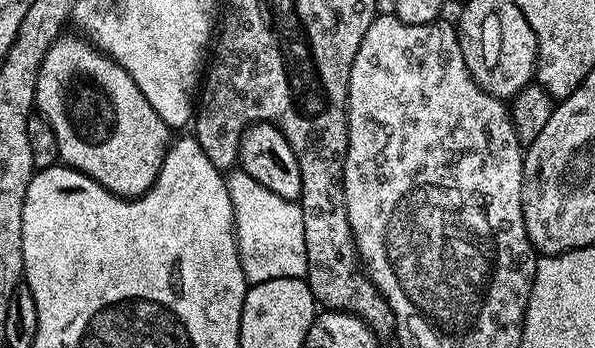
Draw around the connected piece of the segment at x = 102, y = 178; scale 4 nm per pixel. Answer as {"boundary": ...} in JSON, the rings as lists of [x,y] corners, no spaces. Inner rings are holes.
{"boundary":[[[60,35],[49,47],[35,76],[35,109],[49,123],[57,139],[59,160],[78,173],[91,177],[108,191],[128,199],[139,197],[151,188],[163,166],[169,148],[169,127],[153,111],[149,99],[141,95],[129,71],[100,51],[90,40]]]}

